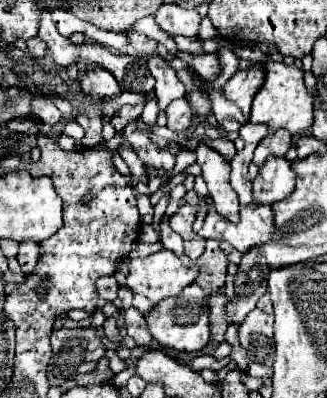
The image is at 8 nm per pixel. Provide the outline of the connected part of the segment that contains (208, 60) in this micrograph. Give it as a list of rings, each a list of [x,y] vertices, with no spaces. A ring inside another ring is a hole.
[[[179,52],[178,57],[190,64],[204,80],[214,79],[218,76],[220,62],[218,62],[217,53],[204,53],[202,55],[194,56],[186,52]]]

